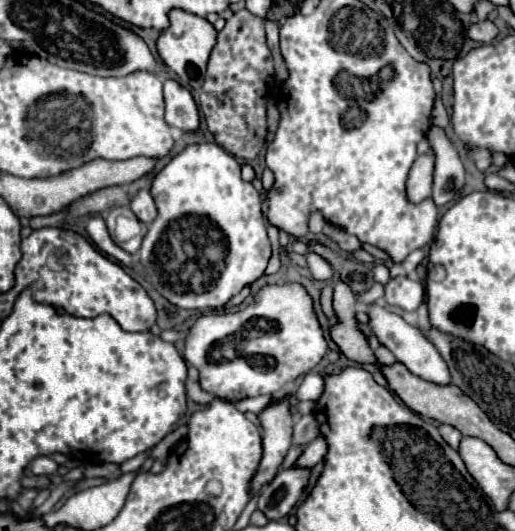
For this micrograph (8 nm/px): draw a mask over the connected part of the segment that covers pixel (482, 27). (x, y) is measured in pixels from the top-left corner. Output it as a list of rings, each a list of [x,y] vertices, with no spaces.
[[[482,20],[482,22],[476,22],[468,28],[468,36],[478,42],[478,44],[490,44],[494,42],[494,38],[498,36],[498,28],[494,22],[490,20]]]

